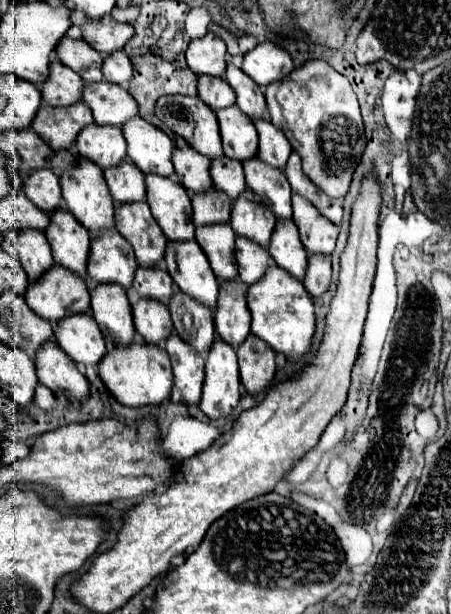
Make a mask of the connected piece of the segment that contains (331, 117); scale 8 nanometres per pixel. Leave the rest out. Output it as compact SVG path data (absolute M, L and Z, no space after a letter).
M308 61L288 79L268 85L266 103L272 125L286 133L292 149L302 157L306 177L330 199L344 199L366 149L360 107L350 81L324 61Z

